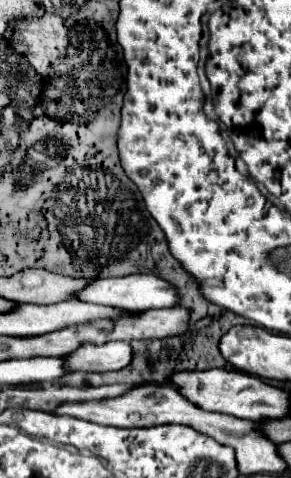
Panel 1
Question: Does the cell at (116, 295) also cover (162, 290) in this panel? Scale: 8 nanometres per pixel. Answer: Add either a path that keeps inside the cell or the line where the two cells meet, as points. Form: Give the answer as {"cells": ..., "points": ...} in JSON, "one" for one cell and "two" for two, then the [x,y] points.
{"cells":"one","points":[[140,294]]}

